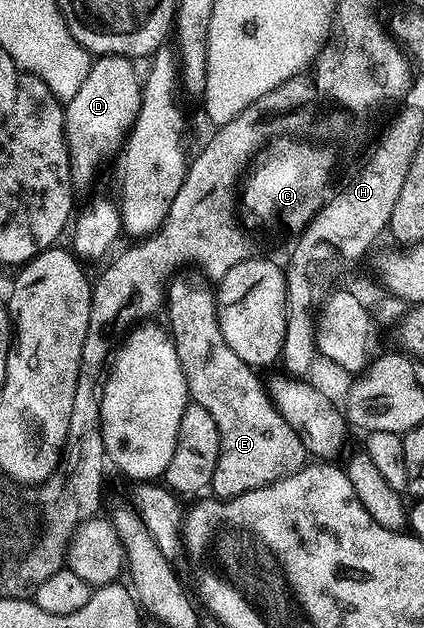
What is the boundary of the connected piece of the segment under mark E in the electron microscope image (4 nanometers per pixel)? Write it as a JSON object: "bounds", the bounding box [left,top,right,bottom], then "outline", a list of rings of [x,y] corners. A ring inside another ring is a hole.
{"bounds":[165,280,308,502],"outline":[[[174,280],[165,288],[166,323],[170,328],[171,341],[177,346],[182,345],[184,336],[191,343],[187,348],[188,353],[185,348],[179,354],[181,368],[187,379],[187,391],[194,403],[205,406],[205,410],[213,414],[213,422],[217,422],[221,438],[219,461],[213,470],[210,495],[220,496],[218,499],[226,502],[251,490],[276,484],[285,476],[292,476],[298,468],[308,463],[307,447],[301,442],[299,433],[271,401],[270,391],[264,381],[263,384],[259,381],[260,373],[241,362],[241,358],[237,358],[237,353],[229,347],[229,342],[220,339],[217,346],[223,357],[219,364],[227,372],[215,372],[211,376],[207,368],[213,367],[215,360],[211,356],[203,357],[202,352],[213,351],[215,344],[211,340],[195,344],[199,340],[198,332],[206,324],[211,330],[218,329],[219,305],[216,293],[191,280]]]}

